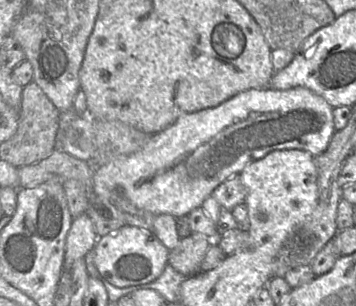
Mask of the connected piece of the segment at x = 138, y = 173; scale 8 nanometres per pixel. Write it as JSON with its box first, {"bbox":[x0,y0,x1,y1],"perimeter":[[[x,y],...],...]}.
{"bbox":[92,88,335,218],"perimeter":[[[274,88],[249,89],[238,93],[218,106],[179,117],[174,124],[151,135],[138,151],[119,155],[112,161],[94,167],[92,191],[102,200],[110,200],[114,191],[122,191],[138,208],[153,215],[170,214],[175,218],[185,216],[202,207],[208,196],[222,182],[238,175],[247,165],[275,150],[297,149],[314,157],[326,150],[335,133],[333,107],[308,88],[287,90]]]}

